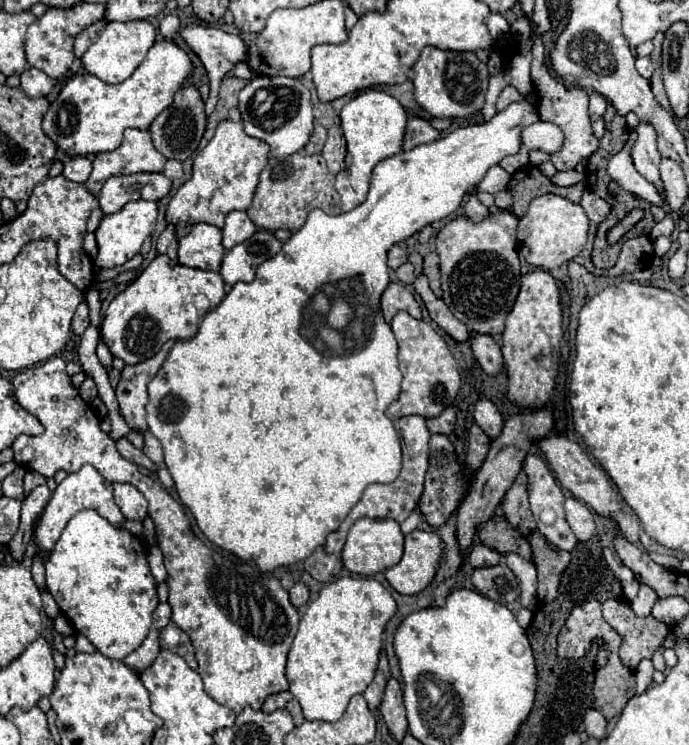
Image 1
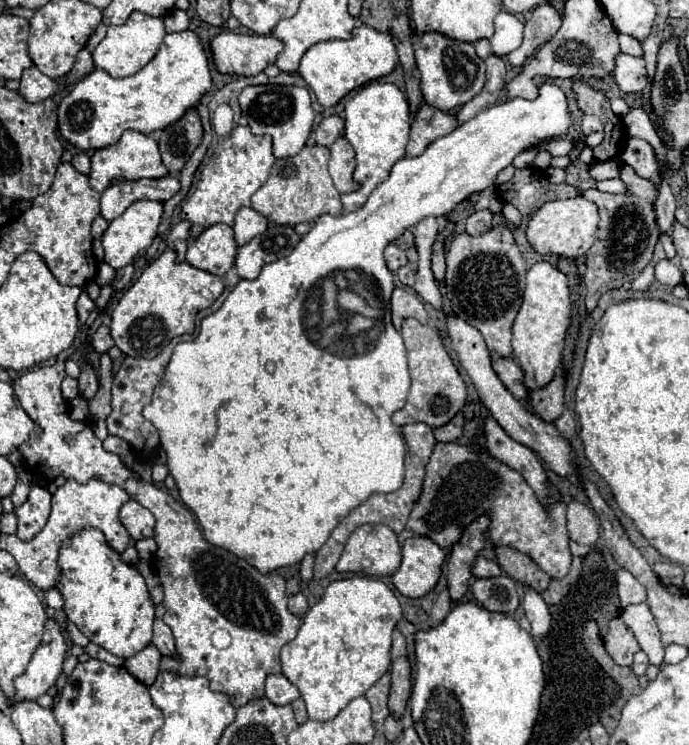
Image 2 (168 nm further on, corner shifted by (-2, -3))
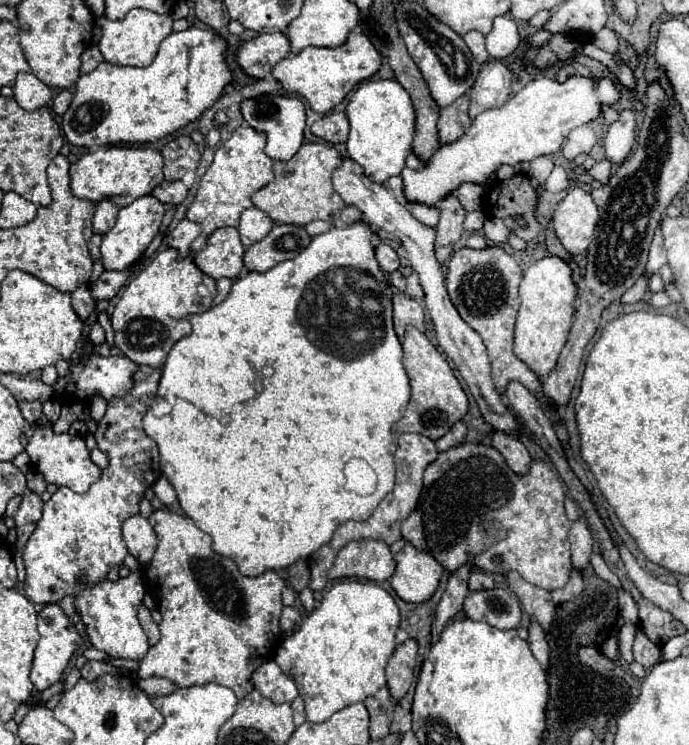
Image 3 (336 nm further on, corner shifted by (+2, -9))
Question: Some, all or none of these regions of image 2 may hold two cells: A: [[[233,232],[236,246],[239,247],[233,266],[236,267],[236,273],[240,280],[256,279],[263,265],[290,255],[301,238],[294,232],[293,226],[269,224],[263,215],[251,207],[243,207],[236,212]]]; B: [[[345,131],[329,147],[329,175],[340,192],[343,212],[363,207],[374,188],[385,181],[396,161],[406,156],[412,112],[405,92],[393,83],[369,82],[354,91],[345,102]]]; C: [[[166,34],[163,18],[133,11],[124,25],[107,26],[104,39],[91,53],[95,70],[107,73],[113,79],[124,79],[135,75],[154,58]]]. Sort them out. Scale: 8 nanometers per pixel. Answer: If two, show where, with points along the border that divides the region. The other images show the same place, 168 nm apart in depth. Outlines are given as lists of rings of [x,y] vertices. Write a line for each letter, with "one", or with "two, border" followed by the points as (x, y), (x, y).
A: two, border (269, 224), (262, 232), (239, 247)
B: two, border (342, 136), (354, 151), (355, 167), (352, 178), (358, 187), (340, 194)
C: one

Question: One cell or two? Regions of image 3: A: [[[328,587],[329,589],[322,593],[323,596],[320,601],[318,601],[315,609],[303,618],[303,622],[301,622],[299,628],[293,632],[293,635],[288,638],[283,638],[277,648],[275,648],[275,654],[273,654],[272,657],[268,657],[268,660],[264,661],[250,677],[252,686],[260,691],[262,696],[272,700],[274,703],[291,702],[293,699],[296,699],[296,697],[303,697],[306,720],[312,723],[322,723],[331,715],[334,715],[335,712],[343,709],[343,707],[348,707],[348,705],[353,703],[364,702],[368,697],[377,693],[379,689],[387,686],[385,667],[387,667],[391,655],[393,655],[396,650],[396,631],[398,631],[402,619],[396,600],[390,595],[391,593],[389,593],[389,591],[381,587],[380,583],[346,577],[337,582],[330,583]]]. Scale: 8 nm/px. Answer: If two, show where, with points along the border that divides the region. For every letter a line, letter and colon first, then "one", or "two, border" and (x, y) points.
A: two, border (272, 657), (294, 681), (300, 695)

